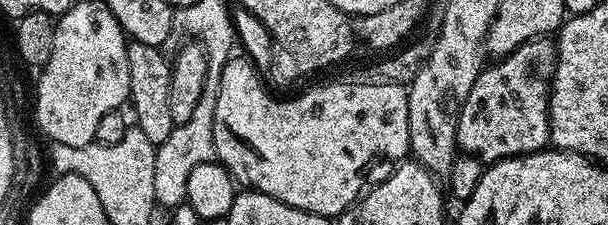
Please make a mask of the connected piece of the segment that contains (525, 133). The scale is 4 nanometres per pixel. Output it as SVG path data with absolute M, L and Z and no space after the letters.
M539 38L495 59L491 68L483 67L458 115L459 153L489 166L497 160L543 151L550 144L550 81L557 61L555 41Z

